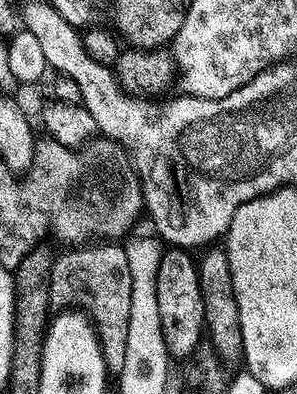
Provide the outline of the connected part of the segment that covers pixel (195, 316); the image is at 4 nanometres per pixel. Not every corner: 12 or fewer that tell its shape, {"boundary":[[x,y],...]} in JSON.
{"boundary":[[186,248],[162,251],[156,304],[171,356],[203,339],[198,264]]}

